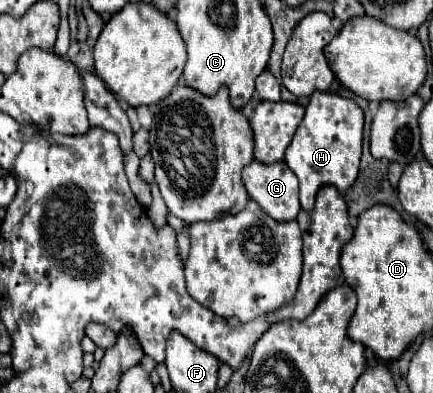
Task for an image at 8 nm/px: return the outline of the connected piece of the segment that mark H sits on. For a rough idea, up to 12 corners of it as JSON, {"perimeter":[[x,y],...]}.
{"perimeter":[[315,91],[285,153],[301,209],[359,171],[363,111]]}

